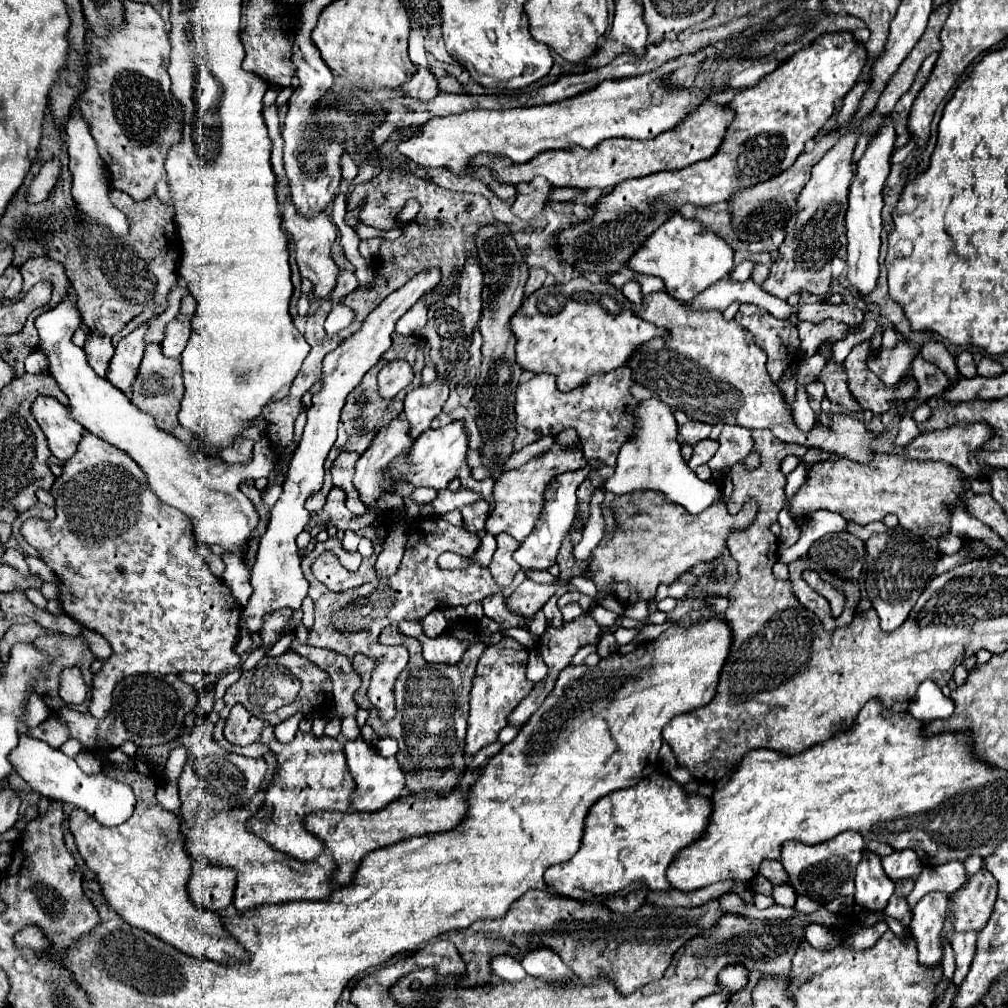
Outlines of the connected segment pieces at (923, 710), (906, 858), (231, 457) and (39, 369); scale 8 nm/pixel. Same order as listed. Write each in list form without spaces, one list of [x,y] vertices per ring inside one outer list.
[[[924,681],[914,699],[908,705],[908,713],[918,721],[934,721],[934,719],[948,719],[954,713],[954,703],[940,691],[934,681]]]
[[[894,851],[888,857],[882,857],[882,869],[892,881],[900,881],[906,877],[918,877],[922,871],[922,863],[918,863],[918,857],[914,851]]]
[[[236,437],[234,443],[226,449],[220,449],[220,457],[226,461],[226,463],[244,463],[244,461],[250,461],[250,455],[252,455],[252,445],[254,441],[252,439],[246,439],[246,437]]]
[[[35,350],[24,361],[25,372],[29,374],[43,373],[48,370],[48,359],[42,350]]]

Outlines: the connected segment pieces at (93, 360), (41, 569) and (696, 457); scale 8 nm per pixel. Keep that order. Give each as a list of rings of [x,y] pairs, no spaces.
[[[86,329],[86,343],[84,343],[84,351],[86,351],[86,359],[88,365],[100,375],[104,377],[108,371],[108,363],[114,355],[114,345],[110,341],[110,337],[102,337],[92,333],[90,329]]]
[[[27,557],[27,564],[29,571],[37,574],[44,582],[51,582],[56,580],[55,573],[40,559]]]
[[[704,439],[704,441],[700,441],[696,447],[694,447],[694,453],[692,453],[692,459],[690,459],[690,463],[688,463],[688,467],[690,469],[696,469],[698,465],[704,465],[704,463],[708,463],[712,457],[714,457],[714,453],[718,451],[718,441],[714,441],[714,439]]]

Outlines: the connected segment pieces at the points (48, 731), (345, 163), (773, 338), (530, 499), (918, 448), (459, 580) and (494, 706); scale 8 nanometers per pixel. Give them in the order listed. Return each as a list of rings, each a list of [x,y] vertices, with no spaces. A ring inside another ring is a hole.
[[[52,713],[44,723],[40,723],[38,727],[34,729],[28,729],[26,731],[30,737],[36,737],[40,741],[46,741],[50,747],[58,749],[68,737],[70,737],[70,731],[66,727],[66,723],[60,721],[60,717],[56,713]]]
[[[347,152],[343,153],[340,164],[342,168],[343,180],[351,181],[357,176],[359,167],[356,162],[348,155]]]
[[[748,303],[740,305],[734,319],[742,323],[742,327],[748,329],[754,335],[756,343],[766,351],[766,369],[772,381],[778,383],[784,371],[798,359],[800,339],[796,333],[796,325],[788,319],[776,319],[768,311]]]
[[[554,443],[544,455],[528,461],[518,469],[504,473],[500,481],[494,485],[492,511],[490,511],[490,517],[486,519],[486,531],[490,531],[492,535],[498,535],[504,531],[522,543],[534,531],[538,513],[542,509],[542,495],[546,491],[546,485],[552,481],[552,477],[566,471],[576,471],[578,467],[585,467],[588,464],[589,461],[582,455],[580,447],[560,447],[558,443]]]
[[[958,423],[958,425],[942,429],[942,431],[922,433],[908,447],[902,449],[902,455],[908,459],[918,459],[918,461],[944,461],[944,463],[956,467],[964,477],[976,479],[976,477],[980,477],[976,451],[980,449],[980,443],[986,443],[988,437],[990,437],[990,429],[986,427],[986,423]]]
[[[426,517],[416,527],[408,529],[406,551],[404,551],[404,557],[402,557],[402,563],[400,563],[396,575],[390,575],[390,577],[382,575],[370,583],[364,583],[364,585],[348,589],[348,591],[340,591],[340,593],[330,591],[310,571],[314,559],[322,553],[320,547],[314,547],[302,559],[302,573],[310,581],[308,595],[314,599],[314,625],[310,629],[308,643],[314,647],[330,649],[330,651],[340,653],[348,659],[352,659],[356,653],[362,653],[374,661],[368,697],[370,697],[372,705],[378,709],[378,715],[382,719],[390,719],[396,714],[392,689],[394,689],[396,677],[406,667],[408,657],[400,659],[398,653],[384,651],[380,647],[380,643],[376,643],[380,631],[386,625],[400,623],[402,619],[420,621],[440,605],[444,605],[444,607],[470,605],[472,601],[482,601],[484,597],[502,591],[502,587],[494,581],[490,571],[480,567],[474,561],[474,553],[480,549],[480,545],[482,545],[482,541],[476,533],[454,527],[440,517]],[[444,551],[452,551],[452,553],[466,557],[468,567],[458,569],[458,571],[440,569],[436,559]]]
[[[502,637],[498,645],[486,647],[478,659],[476,677],[470,691],[470,717],[468,717],[468,735],[466,735],[466,753],[476,755],[482,747],[498,739],[498,733],[508,725],[508,715],[516,705],[532,691],[532,683],[526,679],[528,651],[512,637]]]

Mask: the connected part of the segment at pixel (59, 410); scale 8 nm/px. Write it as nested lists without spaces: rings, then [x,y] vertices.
[[[38,397],[32,405],[32,415],[44,431],[52,455],[68,461],[82,439],[84,427],[74,423],[74,419],[68,415],[68,409],[54,397]]]

